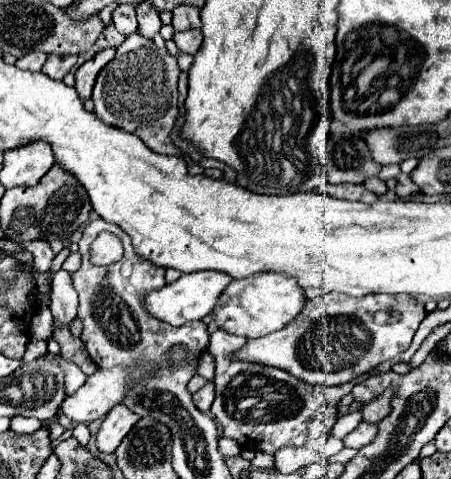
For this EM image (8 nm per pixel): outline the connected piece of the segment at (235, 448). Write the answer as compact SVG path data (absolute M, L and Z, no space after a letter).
M227 437L219 439L218 449L225 458L237 456L242 451L242 447L236 441Z

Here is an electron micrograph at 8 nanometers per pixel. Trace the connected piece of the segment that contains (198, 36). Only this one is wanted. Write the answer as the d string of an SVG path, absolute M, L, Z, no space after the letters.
M198 29L176 33L174 35L174 43L180 47L180 51L184 51L188 55L196 55L198 49L202 47L202 33Z

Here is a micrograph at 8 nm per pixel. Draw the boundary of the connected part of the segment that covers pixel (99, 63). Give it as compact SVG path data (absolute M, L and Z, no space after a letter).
M104 49L98 55L94 55L90 61L86 61L78 71L76 71L76 91L80 99L88 99L92 93L92 81L96 79L96 73L114 57L116 49Z

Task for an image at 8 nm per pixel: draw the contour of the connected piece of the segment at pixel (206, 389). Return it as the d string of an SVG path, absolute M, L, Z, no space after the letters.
M206 383L200 391L194 393L194 403L196 403L196 407L198 407L202 413L206 413L206 411L210 409L212 401L214 401L214 385L212 385L212 383Z

